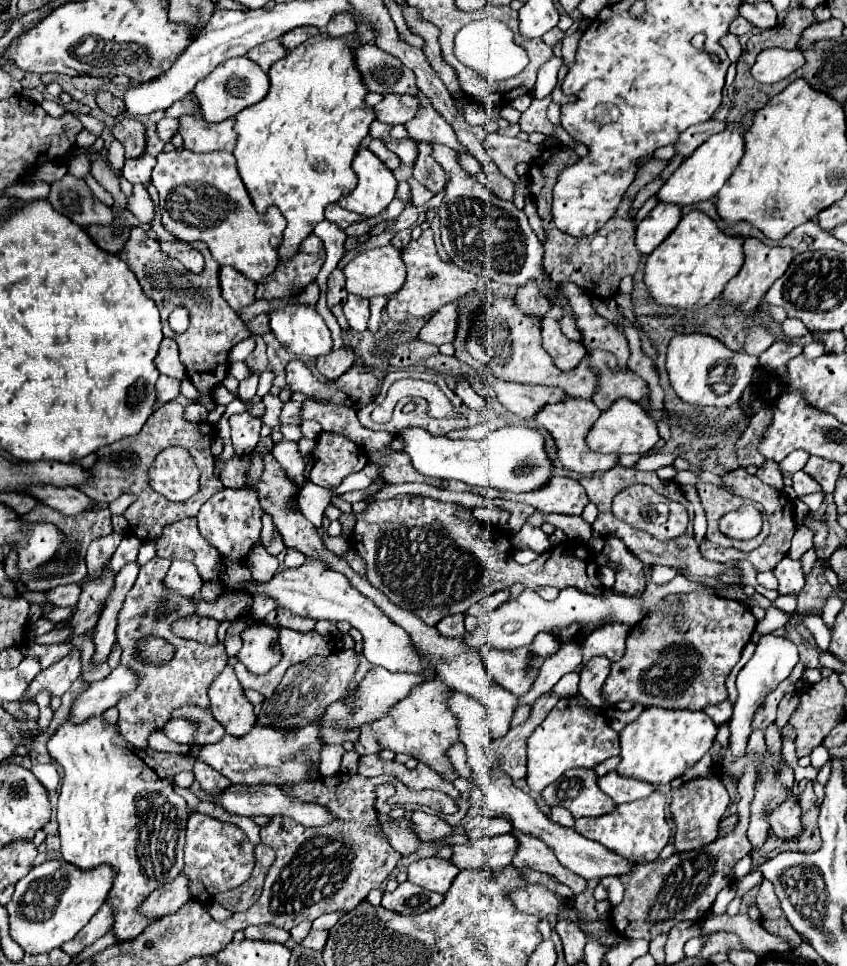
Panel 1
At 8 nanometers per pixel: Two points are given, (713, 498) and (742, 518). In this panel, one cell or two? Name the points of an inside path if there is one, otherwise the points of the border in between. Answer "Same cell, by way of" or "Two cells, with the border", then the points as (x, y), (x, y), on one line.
Two cells, with the border (754, 504), (743, 505), (737, 510), (724, 514), (719, 522), (719, 530), (722, 534), (736, 540), (749, 540), (755, 538), (762, 528)

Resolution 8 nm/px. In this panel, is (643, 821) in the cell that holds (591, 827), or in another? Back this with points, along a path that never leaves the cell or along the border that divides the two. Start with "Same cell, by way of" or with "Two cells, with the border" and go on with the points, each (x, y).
Same cell, by way of (606, 824), (609, 835), (637, 828)

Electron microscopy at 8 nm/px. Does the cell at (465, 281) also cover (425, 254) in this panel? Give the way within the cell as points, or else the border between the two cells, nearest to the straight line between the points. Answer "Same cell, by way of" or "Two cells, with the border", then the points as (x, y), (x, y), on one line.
Same cell, by way of (443, 273)

